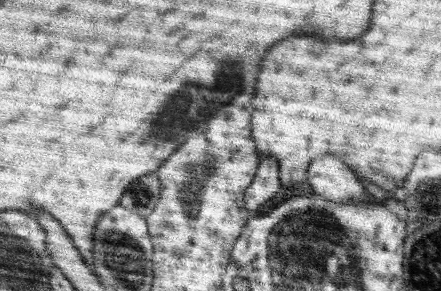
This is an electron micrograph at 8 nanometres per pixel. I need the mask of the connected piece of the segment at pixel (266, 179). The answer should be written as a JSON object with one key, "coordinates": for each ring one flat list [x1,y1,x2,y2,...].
{"coordinates":[[261,158,261,168,256,172,251,186,244,192,244,205,252,216,263,208,267,200,271,200,281,188,279,182,279,164,275,158]]}

